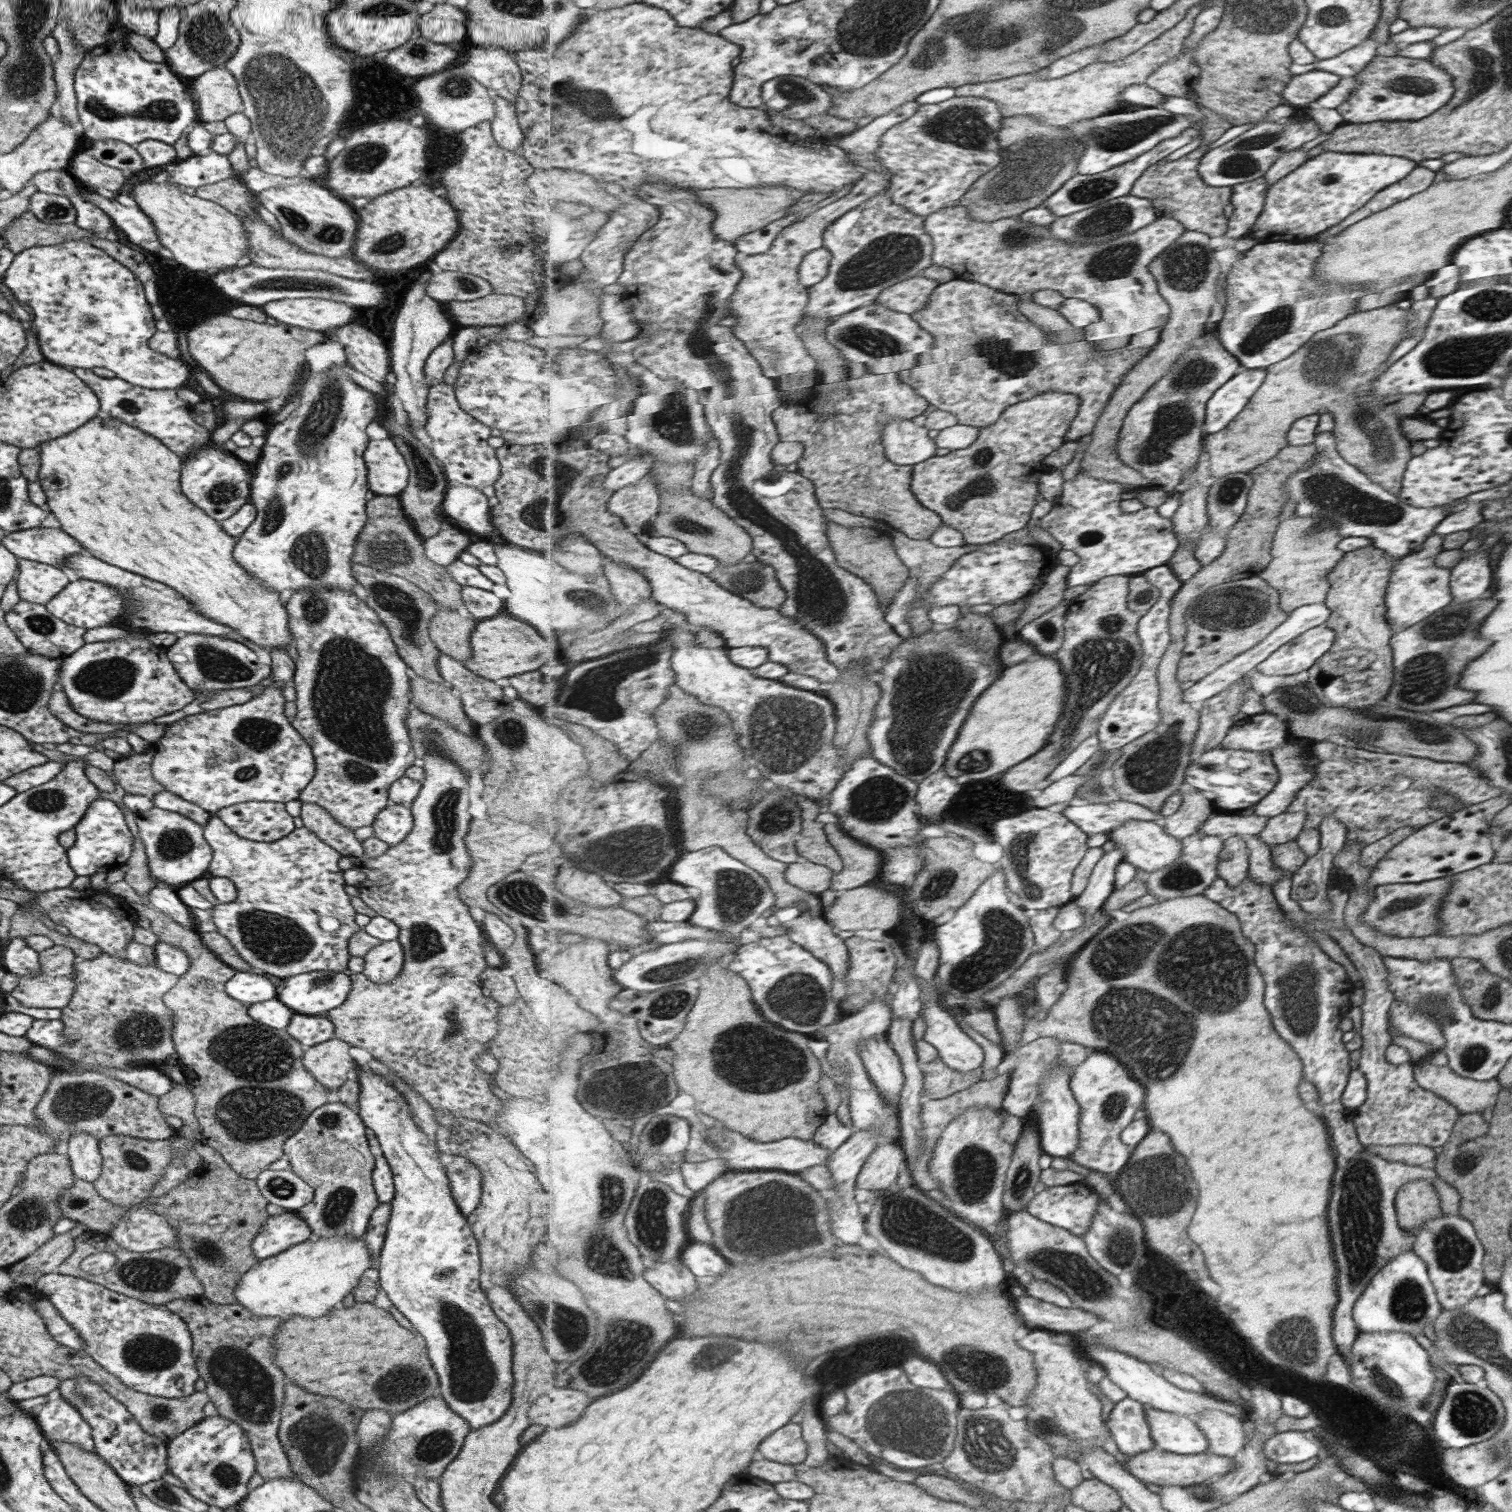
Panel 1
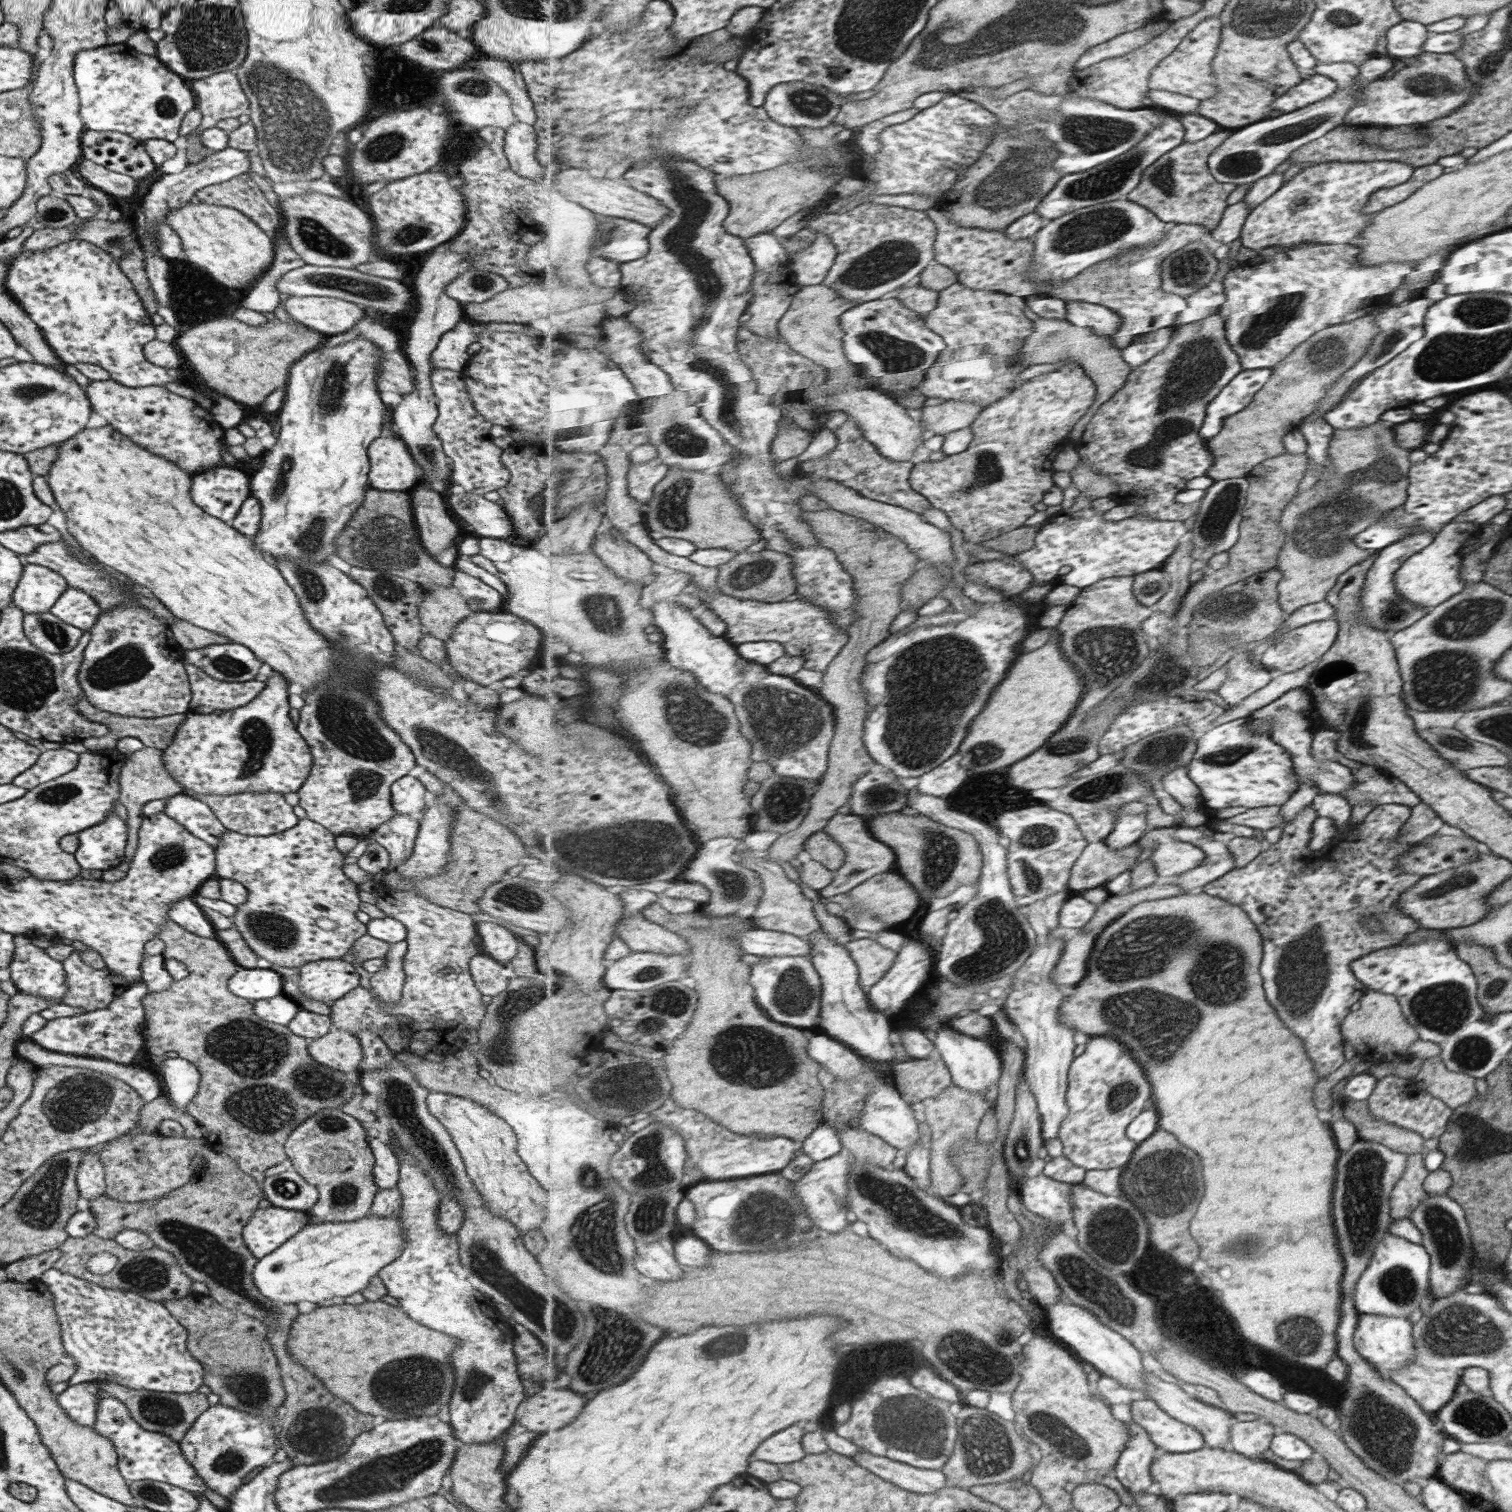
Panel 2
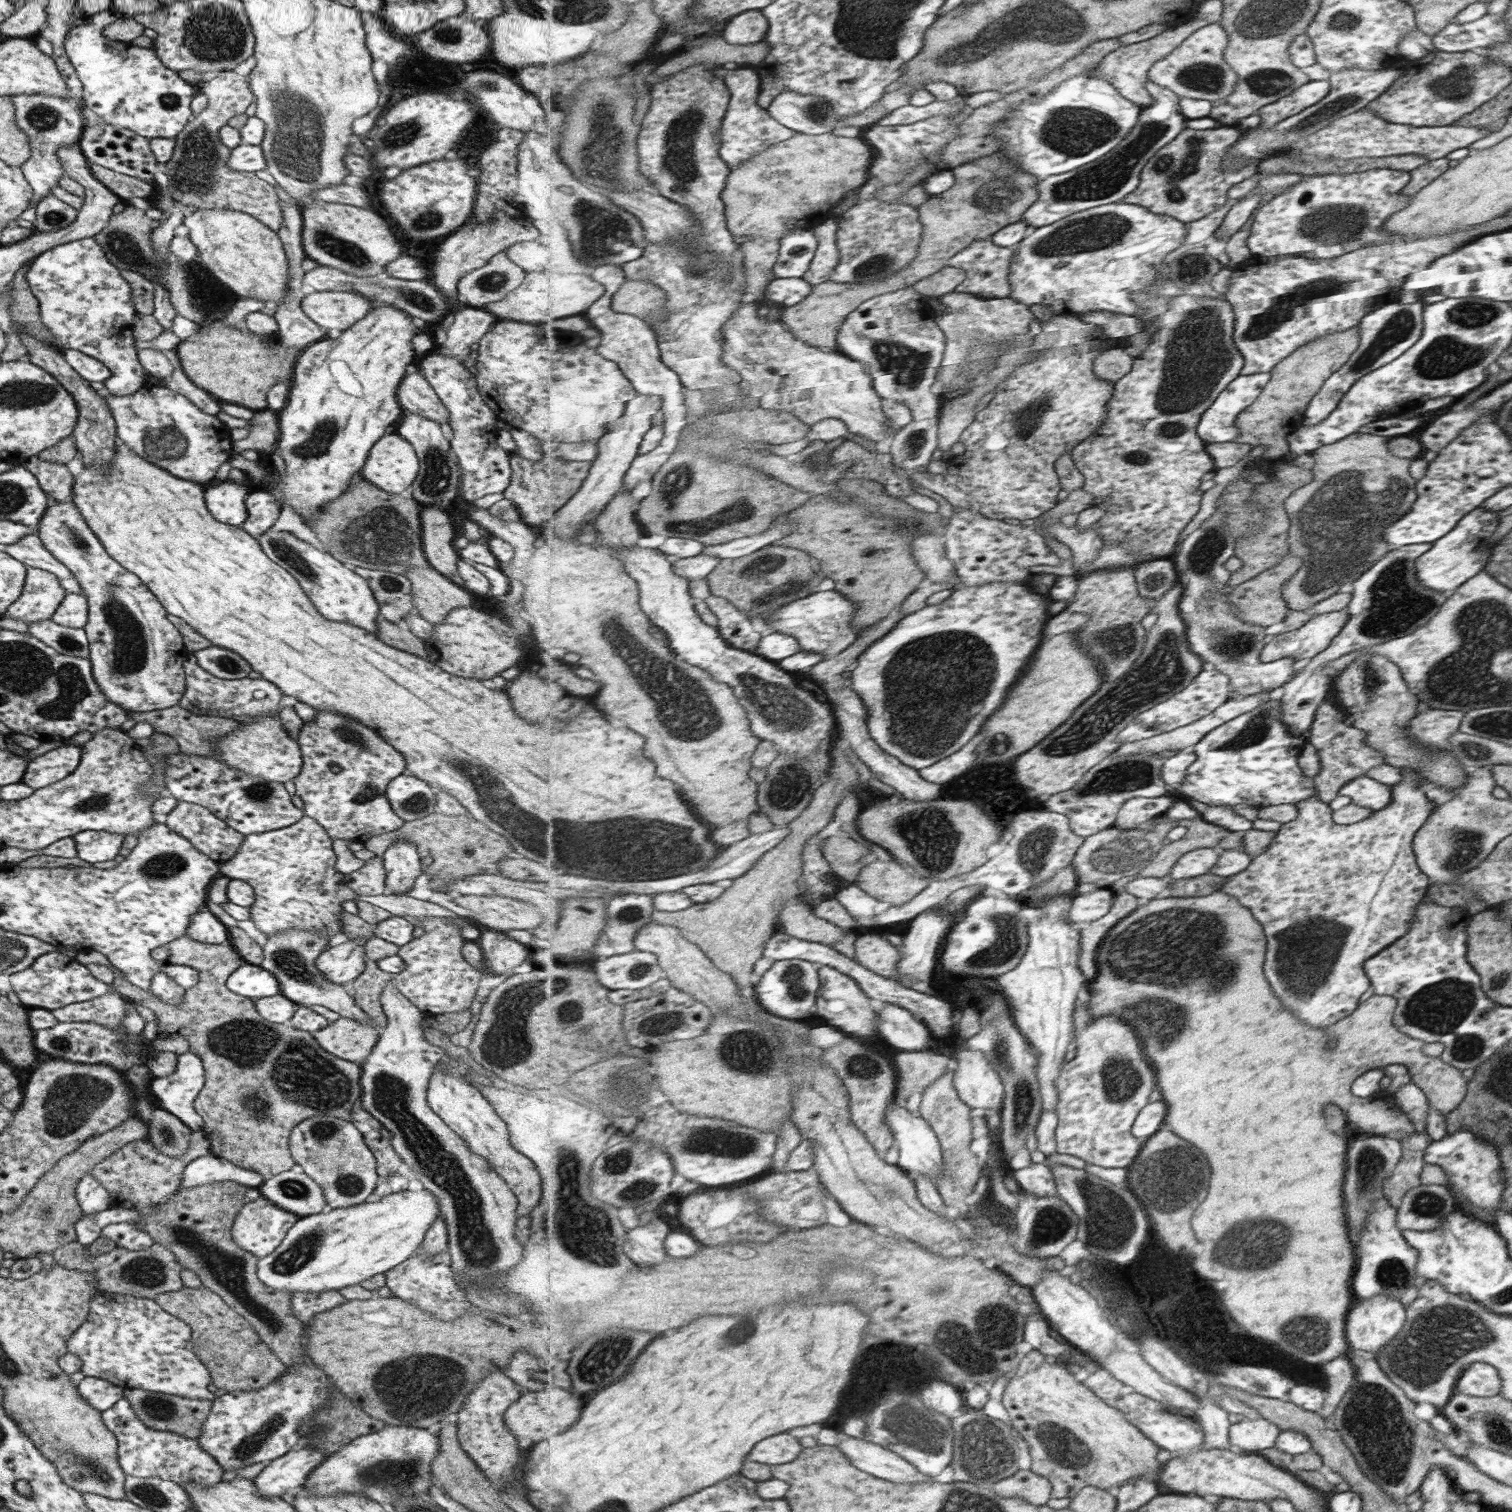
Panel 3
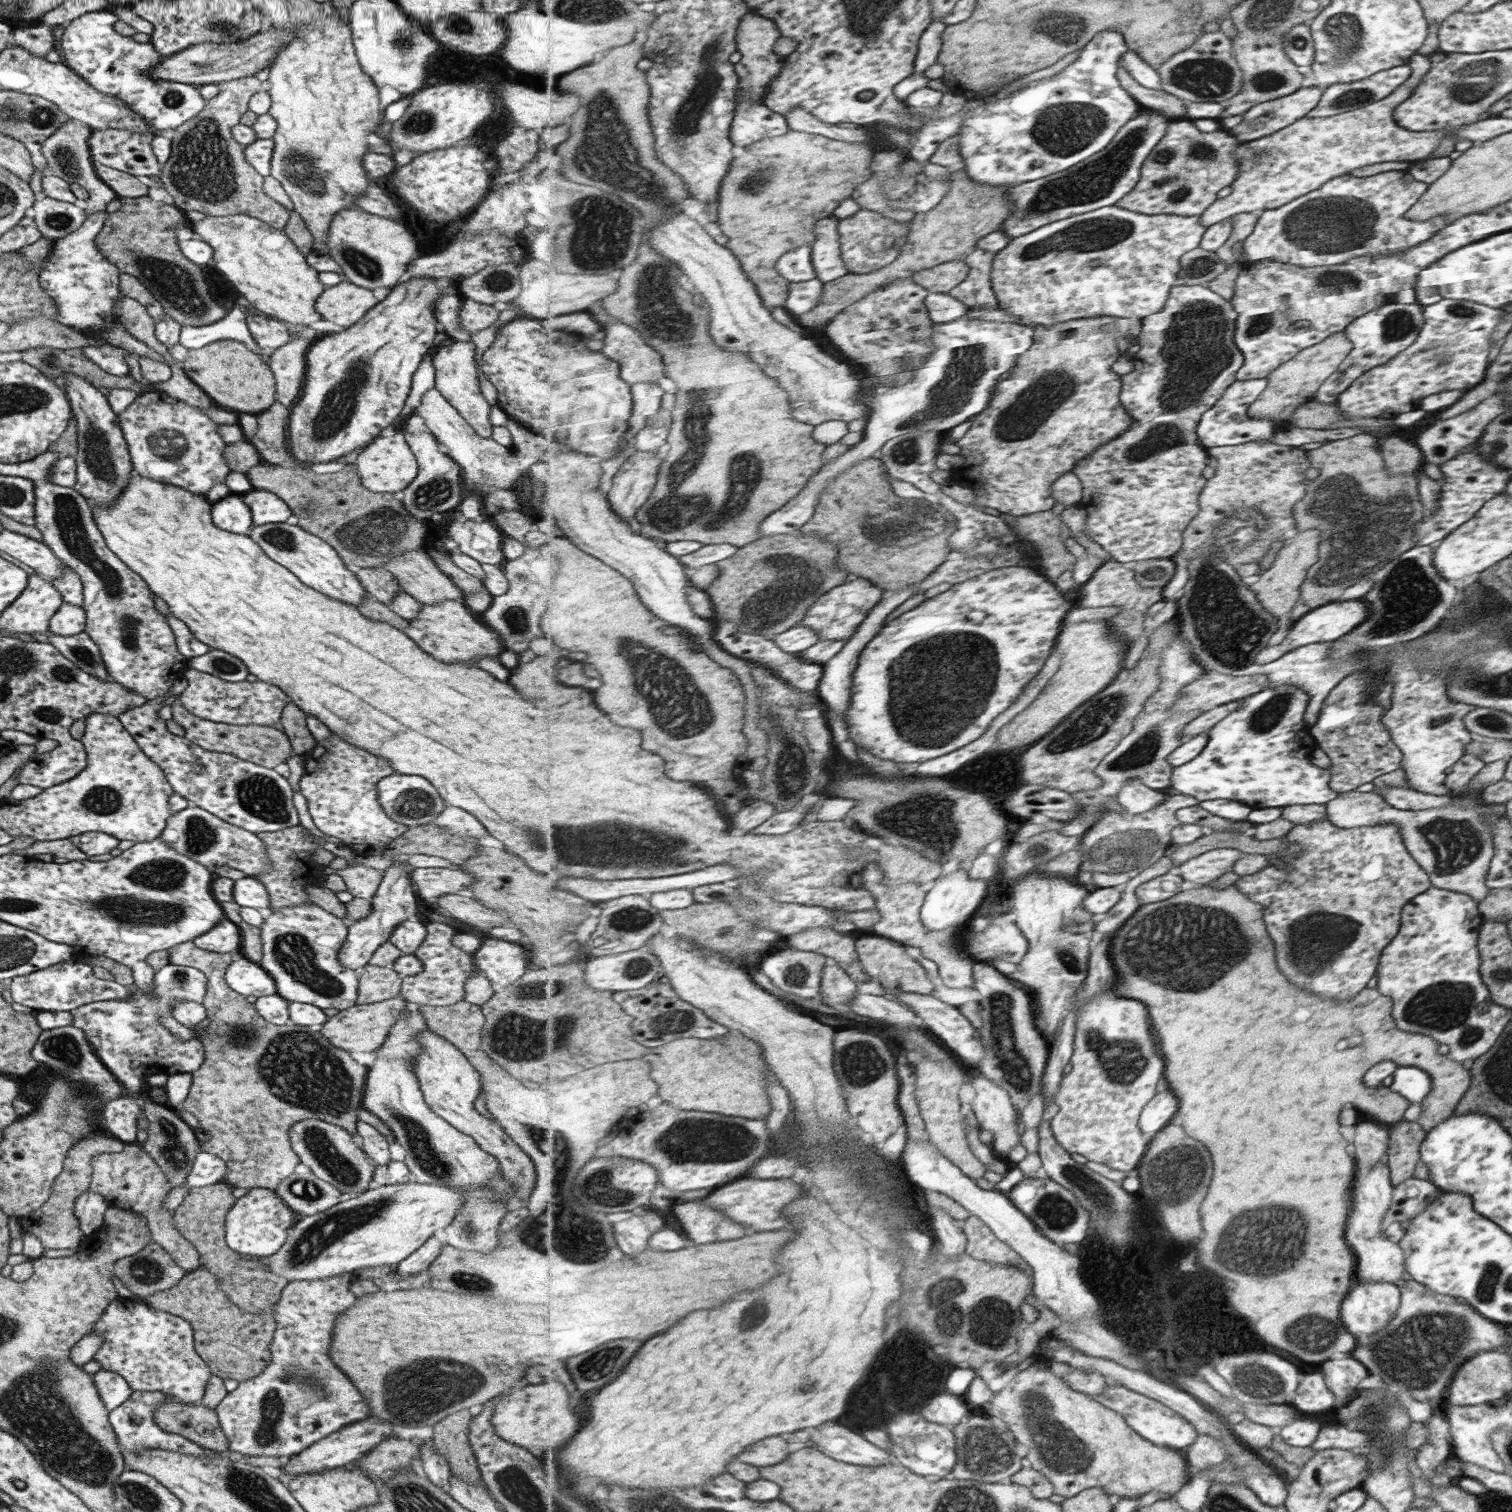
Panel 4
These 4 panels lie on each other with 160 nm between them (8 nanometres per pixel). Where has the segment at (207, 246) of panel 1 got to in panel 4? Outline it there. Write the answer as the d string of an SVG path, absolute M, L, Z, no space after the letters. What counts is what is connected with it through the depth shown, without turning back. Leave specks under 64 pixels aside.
M247 215L208 216L188 225L212 249L211 266L241 294L241 302L264 316L307 326L319 322L322 316L315 310L315 299L324 291L317 271L307 265L282 230L274 229Z

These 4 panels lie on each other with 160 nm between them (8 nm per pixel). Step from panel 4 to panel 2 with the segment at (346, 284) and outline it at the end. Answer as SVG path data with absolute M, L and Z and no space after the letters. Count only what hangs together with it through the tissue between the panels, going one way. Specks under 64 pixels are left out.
M287 296L279 303L303 327L326 336L347 332L364 315L358 304L340 298Z

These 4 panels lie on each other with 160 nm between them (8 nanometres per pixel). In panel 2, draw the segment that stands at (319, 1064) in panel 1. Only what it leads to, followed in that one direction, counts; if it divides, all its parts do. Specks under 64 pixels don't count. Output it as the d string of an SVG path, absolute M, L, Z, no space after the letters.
M331 1029L323 1036L308 1042L307 1052L318 1063L334 1071L355 1075L359 1071L359 1061L363 1058L357 1036L339 1029Z

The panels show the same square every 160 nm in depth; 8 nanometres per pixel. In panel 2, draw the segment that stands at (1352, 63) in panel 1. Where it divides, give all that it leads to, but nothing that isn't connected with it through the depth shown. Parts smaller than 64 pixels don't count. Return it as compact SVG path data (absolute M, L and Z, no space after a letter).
M1317 62L1313 72L1336 81L1335 92L1297 111L1280 113L1276 117L1253 122L1236 129L1237 132L1232 130L1228 138L1209 155L1209 172L1216 181L1237 186L1253 183L1262 176L1268 175L1278 164L1289 158L1293 151L1297 151L1304 144L1319 139L1332 128L1341 125L1344 116L1358 100L1358 96L1367 91L1367 84L1360 87L1354 85L1359 71L1358 67L1350 62L1327 64Z

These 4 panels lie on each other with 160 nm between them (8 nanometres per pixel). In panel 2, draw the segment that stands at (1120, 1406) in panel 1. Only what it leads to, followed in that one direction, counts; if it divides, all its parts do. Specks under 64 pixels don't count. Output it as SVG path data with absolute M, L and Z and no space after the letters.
M1135 1420L1125 1424L1132 1432L1132 1439L1120 1456L1114 1475L1127 1492L1147 1493L1154 1482L1151 1465L1154 1462L1153 1452L1158 1446Z

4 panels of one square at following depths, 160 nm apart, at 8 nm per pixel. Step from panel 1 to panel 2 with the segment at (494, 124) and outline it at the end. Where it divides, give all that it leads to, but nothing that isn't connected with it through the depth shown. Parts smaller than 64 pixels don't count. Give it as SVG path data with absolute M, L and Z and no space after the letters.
M519 121L504 129L503 152L510 169L521 178L537 183L543 174L558 174L559 164L542 165L536 159L536 132L532 125Z

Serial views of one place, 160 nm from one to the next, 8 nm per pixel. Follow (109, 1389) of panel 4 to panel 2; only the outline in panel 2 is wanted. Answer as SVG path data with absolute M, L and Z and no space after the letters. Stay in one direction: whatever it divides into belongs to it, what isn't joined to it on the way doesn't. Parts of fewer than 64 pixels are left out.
M93 1382L69 1384L62 1392L56 1395L57 1406L61 1412L73 1419L77 1424L92 1427L95 1422L97 1401L103 1397L103 1392Z

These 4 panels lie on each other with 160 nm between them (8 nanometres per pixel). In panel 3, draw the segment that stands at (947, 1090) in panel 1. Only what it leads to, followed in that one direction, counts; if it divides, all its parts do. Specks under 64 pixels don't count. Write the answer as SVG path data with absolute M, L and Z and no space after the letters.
M902 1051L895 1057L899 1072L897 1101L911 1098L915 1092L924 1090L953 1066L949 1056L927 1051Z

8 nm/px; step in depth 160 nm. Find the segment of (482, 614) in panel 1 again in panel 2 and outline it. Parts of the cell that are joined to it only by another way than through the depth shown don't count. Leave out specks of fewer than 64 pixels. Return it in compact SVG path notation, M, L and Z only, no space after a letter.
M454 571L451 586L466 600L472 611L493 612L503 601L503 596L478 578Z

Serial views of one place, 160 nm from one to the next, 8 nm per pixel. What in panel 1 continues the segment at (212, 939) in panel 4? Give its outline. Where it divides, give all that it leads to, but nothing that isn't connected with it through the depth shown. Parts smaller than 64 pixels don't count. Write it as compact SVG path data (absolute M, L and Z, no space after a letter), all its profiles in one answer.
M166 886L153 887L147 895L147 902L181 927L194 930L189 909L181 904L173 889Z

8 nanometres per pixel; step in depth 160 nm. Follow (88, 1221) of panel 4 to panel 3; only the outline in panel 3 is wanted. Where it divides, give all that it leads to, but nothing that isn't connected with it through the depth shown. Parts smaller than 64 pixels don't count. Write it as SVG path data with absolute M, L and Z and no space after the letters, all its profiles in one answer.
M90 1172L79 1179L74 1190L74 1197L82 1214L101 1212L112 1205L110 1194L90 1175Z

